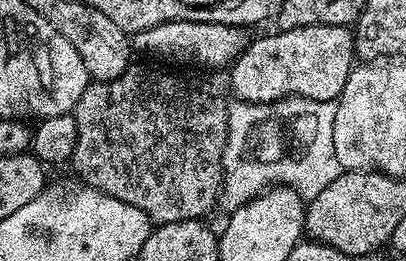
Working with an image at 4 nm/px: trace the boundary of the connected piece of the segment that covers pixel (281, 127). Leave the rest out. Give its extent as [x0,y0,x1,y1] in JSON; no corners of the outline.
[222,98,342,211]

